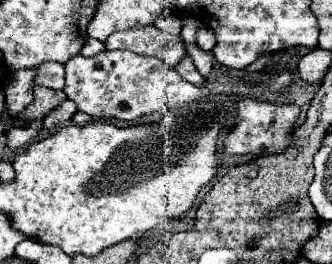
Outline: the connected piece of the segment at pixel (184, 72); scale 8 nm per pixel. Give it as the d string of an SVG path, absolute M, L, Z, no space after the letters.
M187 55L183 61L179 61L179 65L177 65L175 69L177 69L177 73L179 73L185 81L189 81L189 83L193 83L193 85L203 85L203 75L195 69L195 65L193 65L193 61L191 61L189 55Z

